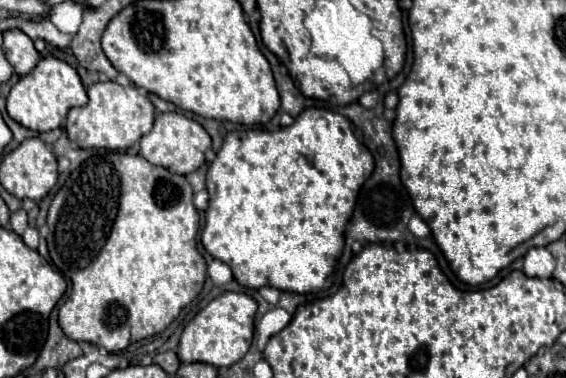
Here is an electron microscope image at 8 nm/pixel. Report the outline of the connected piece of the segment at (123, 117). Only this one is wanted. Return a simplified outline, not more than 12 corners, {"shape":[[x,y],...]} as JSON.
{"shape":[[95,82],[71,108],[77,148],[127,150],[153,128],[135,84]]}

